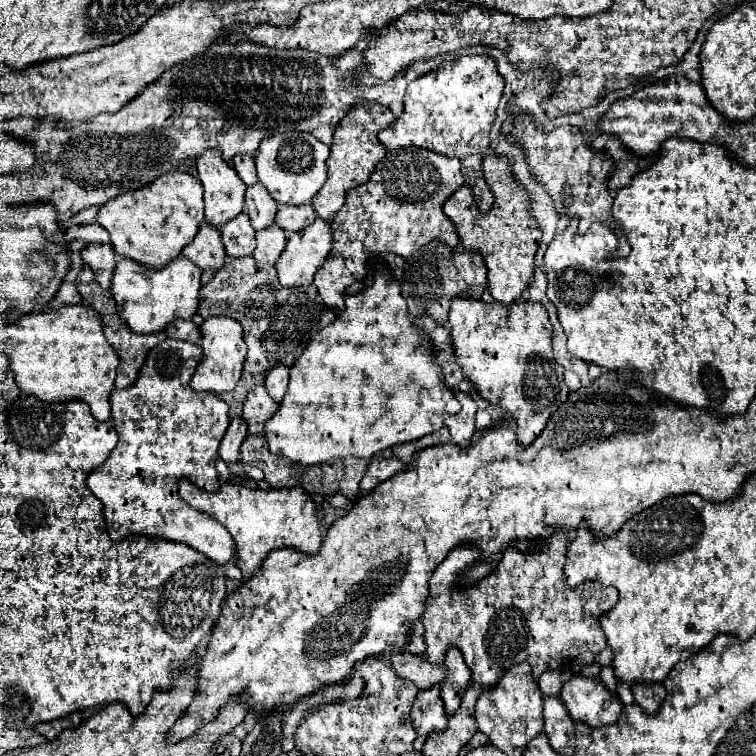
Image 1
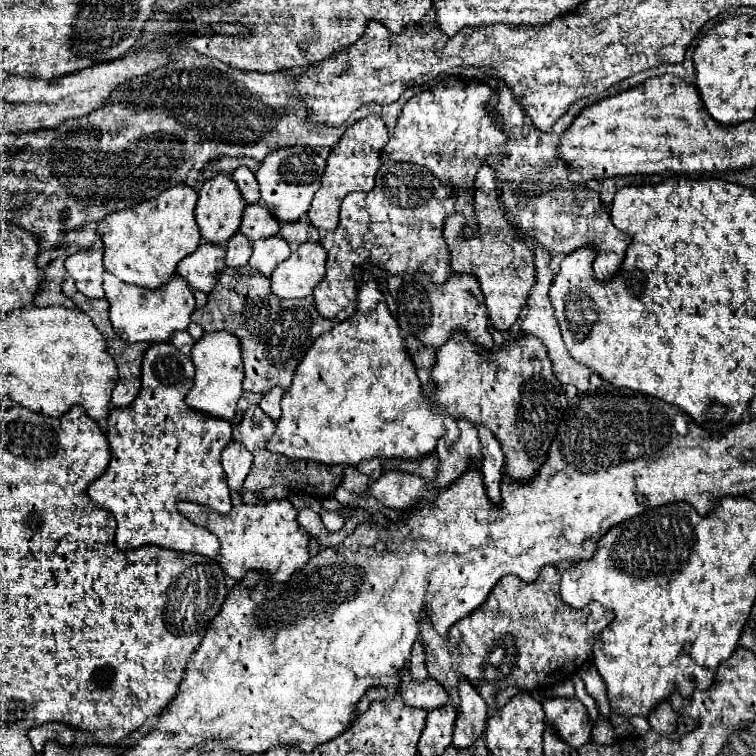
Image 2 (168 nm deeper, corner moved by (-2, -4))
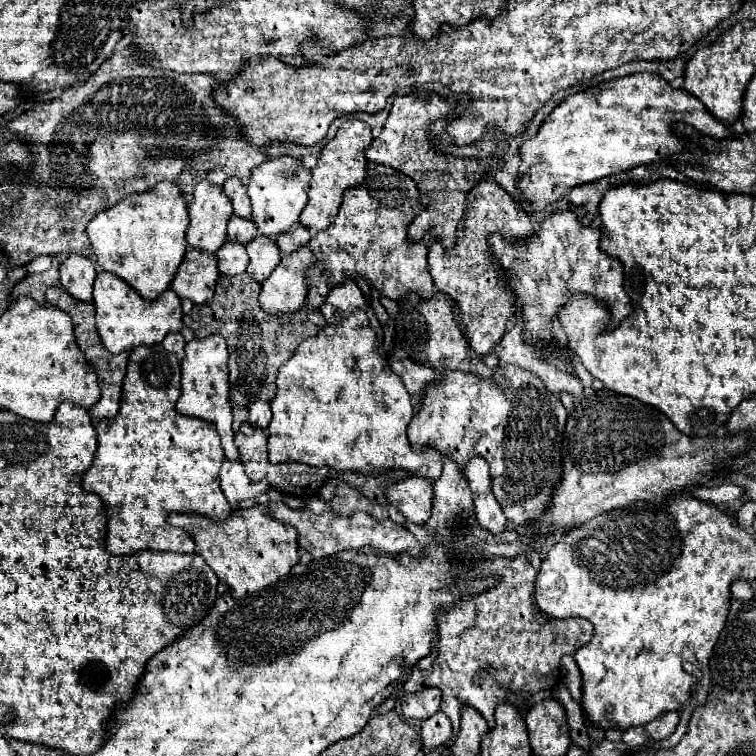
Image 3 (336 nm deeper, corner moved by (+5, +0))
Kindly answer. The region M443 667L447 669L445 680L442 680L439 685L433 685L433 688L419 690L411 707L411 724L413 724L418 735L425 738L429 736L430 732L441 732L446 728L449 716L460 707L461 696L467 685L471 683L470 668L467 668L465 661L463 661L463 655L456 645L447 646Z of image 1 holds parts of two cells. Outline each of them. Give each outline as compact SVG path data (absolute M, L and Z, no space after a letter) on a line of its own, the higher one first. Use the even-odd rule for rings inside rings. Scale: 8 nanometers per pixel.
M456 645L447 646L443 667L447 669L446 678L442 680L439 687L444 708L450 716L461 705L461 696L467 685L471 683L471 672Z
M439 685L418 691L410 711L410 720L418 735L427 738L430 732L441 732L448 724Z

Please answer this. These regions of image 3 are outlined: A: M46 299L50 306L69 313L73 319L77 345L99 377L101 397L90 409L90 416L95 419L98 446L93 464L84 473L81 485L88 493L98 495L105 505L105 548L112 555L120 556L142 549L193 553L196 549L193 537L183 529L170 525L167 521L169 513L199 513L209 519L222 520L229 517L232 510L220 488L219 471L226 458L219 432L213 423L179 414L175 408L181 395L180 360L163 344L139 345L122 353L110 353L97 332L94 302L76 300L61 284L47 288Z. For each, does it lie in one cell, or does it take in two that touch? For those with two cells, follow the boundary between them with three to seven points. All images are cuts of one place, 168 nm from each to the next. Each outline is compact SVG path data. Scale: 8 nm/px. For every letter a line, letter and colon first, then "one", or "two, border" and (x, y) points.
A: two, border (130, 350), (126, 363), (126, 374), (122, 381), (118, 411), (113, 416), (95, 421)

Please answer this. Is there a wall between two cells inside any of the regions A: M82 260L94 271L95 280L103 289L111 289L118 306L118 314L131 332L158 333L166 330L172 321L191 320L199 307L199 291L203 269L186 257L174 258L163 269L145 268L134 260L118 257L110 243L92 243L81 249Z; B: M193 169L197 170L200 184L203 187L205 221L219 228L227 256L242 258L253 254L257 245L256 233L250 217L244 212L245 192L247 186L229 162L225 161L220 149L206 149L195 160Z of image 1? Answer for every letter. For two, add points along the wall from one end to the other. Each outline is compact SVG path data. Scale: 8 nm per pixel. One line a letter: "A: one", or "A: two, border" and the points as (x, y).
A: two, border (118, 257), (113, 268), (113, 275), (110, 278), (111, 288)
B: two, border (243, 212), (239, 212), (220, 228)

